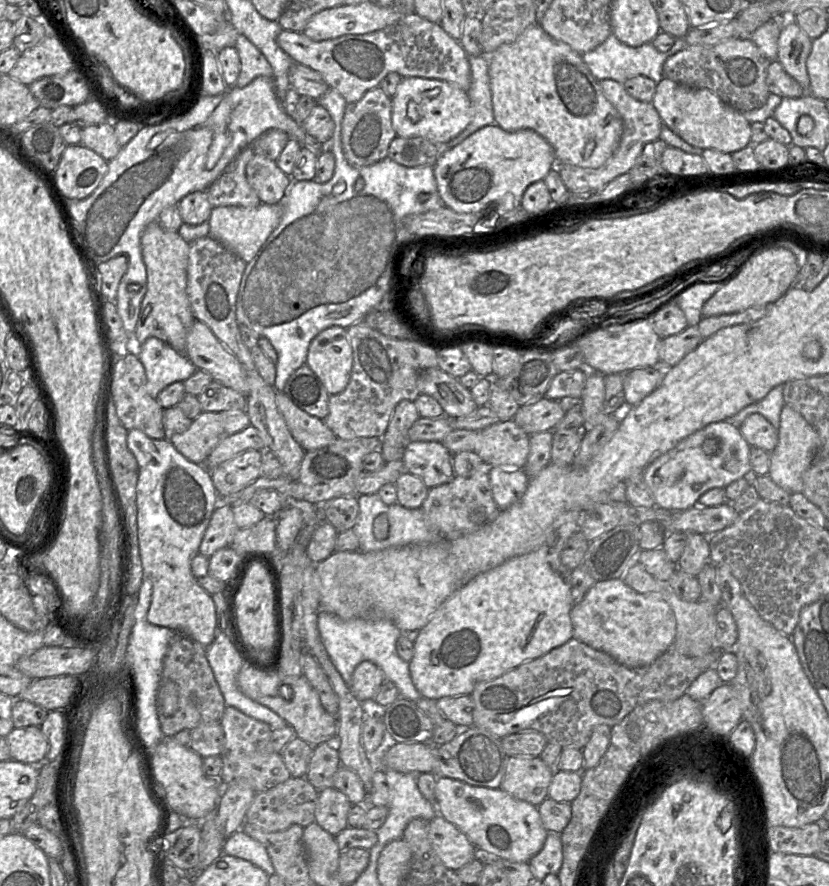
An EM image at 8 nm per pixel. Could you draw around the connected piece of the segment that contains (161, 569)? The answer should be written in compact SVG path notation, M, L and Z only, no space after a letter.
M132 429L127 434L127 446L134 455L138 464L138 480L136 486L136 505L137 505L137 527L138 527L138 541L140 549L140 557L142 568L146 579L149 579L153 586L153 593L151 604L147 614L147 620L153 624L169 628L176 633L181 633L191 638L203 647L209 646L216 635L216 612L215 604L212 595L207 593L196 581L191 571L191 561L198 554L199 546L203 539L205 530L209 524L211 515L217 505L220 503L214 484L211 479L210 471L203 465L195 464L186 459L177 449L172 445L168 439L151 439L140 430Z

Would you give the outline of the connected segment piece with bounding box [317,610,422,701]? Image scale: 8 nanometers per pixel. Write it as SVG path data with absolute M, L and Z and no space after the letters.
M320 610L317 626L332 663L348 686L356 666L362 661L371 661L382 669L386 680L392 681L397 686L400 696L412 701L422 697L412 681L409 662L403 660L397 653L396 643L403 632L392 621L343 620L330 612Z

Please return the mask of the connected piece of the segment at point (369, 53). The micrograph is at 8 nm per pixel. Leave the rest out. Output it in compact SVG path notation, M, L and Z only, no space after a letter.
M415 12L403 15L397 22L368 34L345 35L335 39L314 41L303 32L282 30L276 37L280 48L294 62L303 64L320 73L331 89L336 90L347 104L359 101L364 94L376 87L390 72L396 72L401 77L422 77L438 79L459 86L468 91L471 81L471 71L468 54L459 41L448 35L438 23L420 17Z

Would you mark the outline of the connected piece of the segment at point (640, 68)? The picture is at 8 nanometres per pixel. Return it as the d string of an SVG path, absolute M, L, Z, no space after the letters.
M610 34L608 38L594 50L582 55L582 60L589 71L598 81L612 79L621 84L636 76L646 76L656 84L663 79L663 65L672 55L686 46L685 37L676 38L674 45L667 52L659 52L651 42L639 47L628 46L619 41L615 35Z

